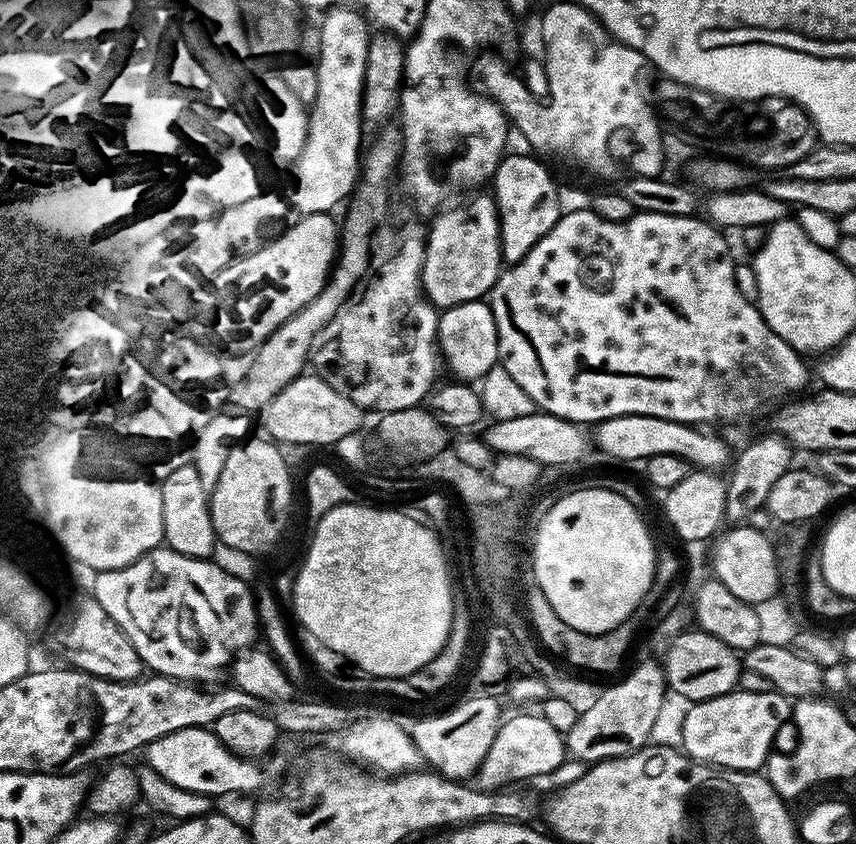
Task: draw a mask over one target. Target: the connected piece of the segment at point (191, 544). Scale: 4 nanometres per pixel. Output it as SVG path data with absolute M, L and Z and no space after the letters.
M189 462L186 466L174 470L165 480L159 481L160 493L162 494L162 530L164 531L164 544L178 554L186 554L190 558L199 560L209 559L212 551L218 548L216 531L210 518L209 493L204 491L202 478L198 478L198 470Z

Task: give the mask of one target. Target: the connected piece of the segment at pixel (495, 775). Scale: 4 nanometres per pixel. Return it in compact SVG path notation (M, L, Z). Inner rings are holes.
M541 713L516 714L501 723L490 751L483 759L474 780L484 792L507 789L520 780L546 776L556 771L567 759L563 733L554 729Z

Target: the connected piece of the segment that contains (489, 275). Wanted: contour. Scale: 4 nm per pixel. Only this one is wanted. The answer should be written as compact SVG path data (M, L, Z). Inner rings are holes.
M491 195L476 196L457 208L447 208L439 213L441 216L433 222L432 229L427 229L424 265L420 275L420 284L424 288L426 299L440 310L453 308L462 302L484 300L498 282L506 264L500 245L500 211L496 209L496 201Z

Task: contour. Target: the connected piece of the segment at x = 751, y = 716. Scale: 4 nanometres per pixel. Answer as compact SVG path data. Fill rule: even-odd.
M733 690L718 698L698 700L689 707L692 709L680 724L679 743L683 751L704 764L717 764L719 768L733 768L739 772L760 772L767 765L780 727L789 723L793 707L789 697L775 690Z

